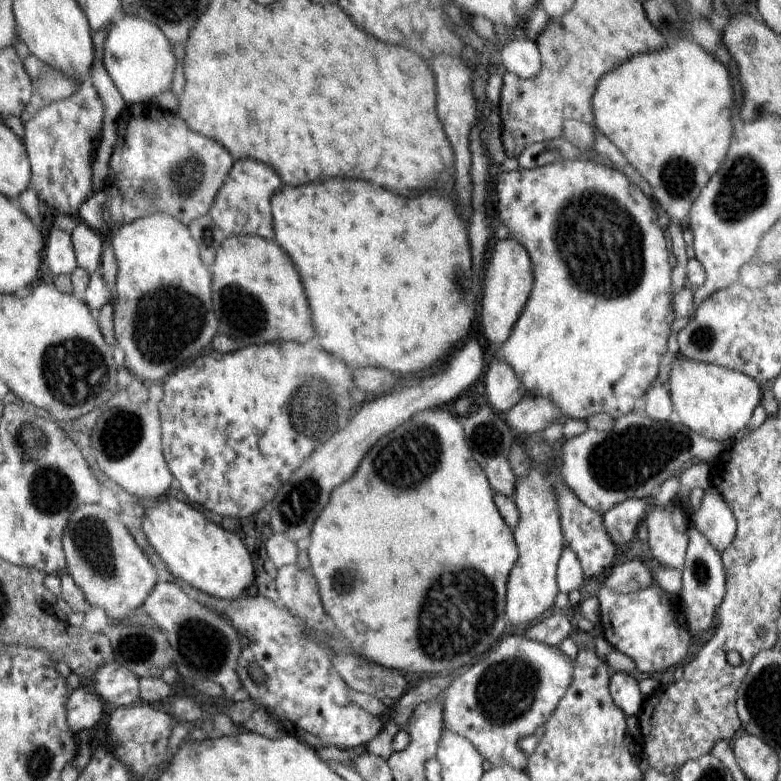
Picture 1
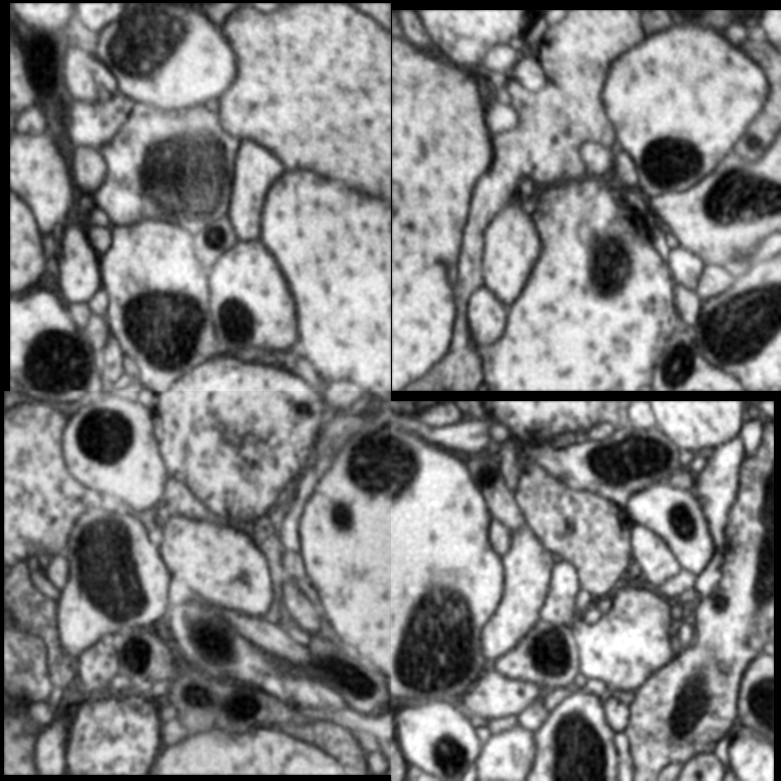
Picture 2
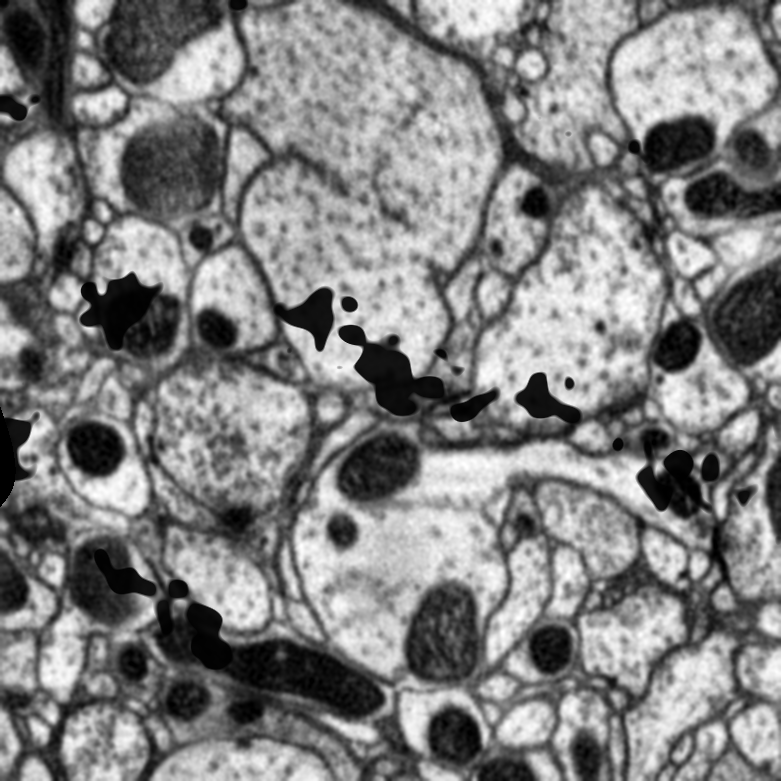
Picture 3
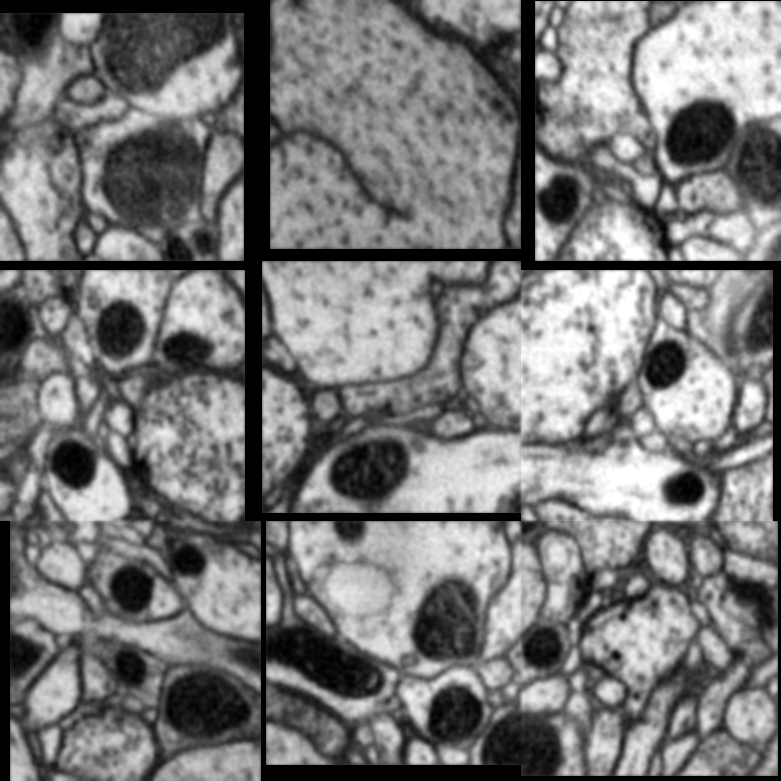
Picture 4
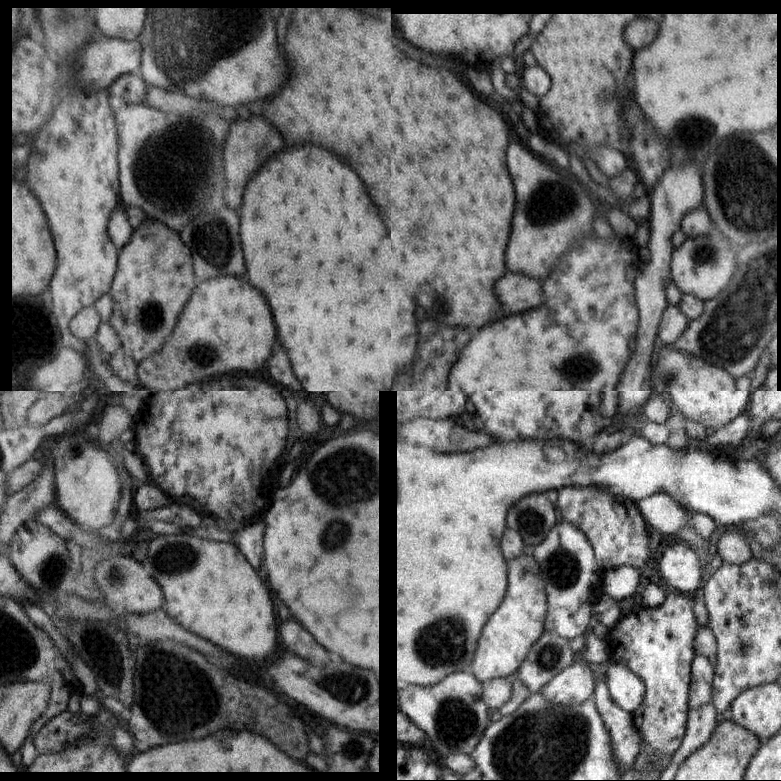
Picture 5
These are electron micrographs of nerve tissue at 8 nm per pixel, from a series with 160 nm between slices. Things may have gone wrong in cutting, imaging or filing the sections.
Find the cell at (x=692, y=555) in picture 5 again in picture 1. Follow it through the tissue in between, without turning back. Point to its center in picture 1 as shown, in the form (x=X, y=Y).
(x=668, y=527)

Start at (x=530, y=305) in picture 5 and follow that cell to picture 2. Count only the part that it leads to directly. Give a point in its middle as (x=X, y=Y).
(x=486, y=313)

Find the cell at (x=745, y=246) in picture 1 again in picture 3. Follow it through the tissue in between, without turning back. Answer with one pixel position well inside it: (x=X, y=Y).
(x=720, y=197)

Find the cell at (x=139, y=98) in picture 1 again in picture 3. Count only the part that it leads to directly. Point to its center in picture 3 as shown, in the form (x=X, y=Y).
(x=174, y=39)

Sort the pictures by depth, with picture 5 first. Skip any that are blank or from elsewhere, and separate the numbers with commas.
5, 4, 3, 2, 1

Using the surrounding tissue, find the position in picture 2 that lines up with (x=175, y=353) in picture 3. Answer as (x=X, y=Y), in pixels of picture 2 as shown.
(x=184, y=356)

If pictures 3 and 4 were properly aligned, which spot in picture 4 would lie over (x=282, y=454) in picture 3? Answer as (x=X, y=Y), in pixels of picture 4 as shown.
(x=283, y=446)

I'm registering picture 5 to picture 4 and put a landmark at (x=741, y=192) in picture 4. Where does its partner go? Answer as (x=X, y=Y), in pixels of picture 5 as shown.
(x=723, y=205)

